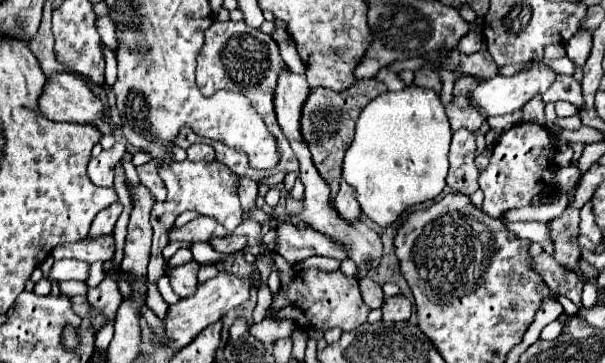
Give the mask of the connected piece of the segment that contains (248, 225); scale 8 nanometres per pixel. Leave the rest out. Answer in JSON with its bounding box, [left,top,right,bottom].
[242,218,262,250]

